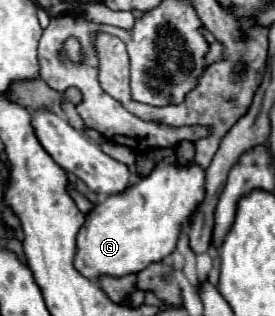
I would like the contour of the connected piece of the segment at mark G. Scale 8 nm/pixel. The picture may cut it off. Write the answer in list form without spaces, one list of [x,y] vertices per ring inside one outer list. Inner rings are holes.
[[[169,159],[163,167],[153,169],[149,177],[101,201],[87,213],[87,223],[77,235],[75,269],[87,279],[101,275],[123,277],[171,255],[181,229],[191,223],[195,205],[203,201],[203,181],[205,169],[201,165],[177,165],[175,159]]]

